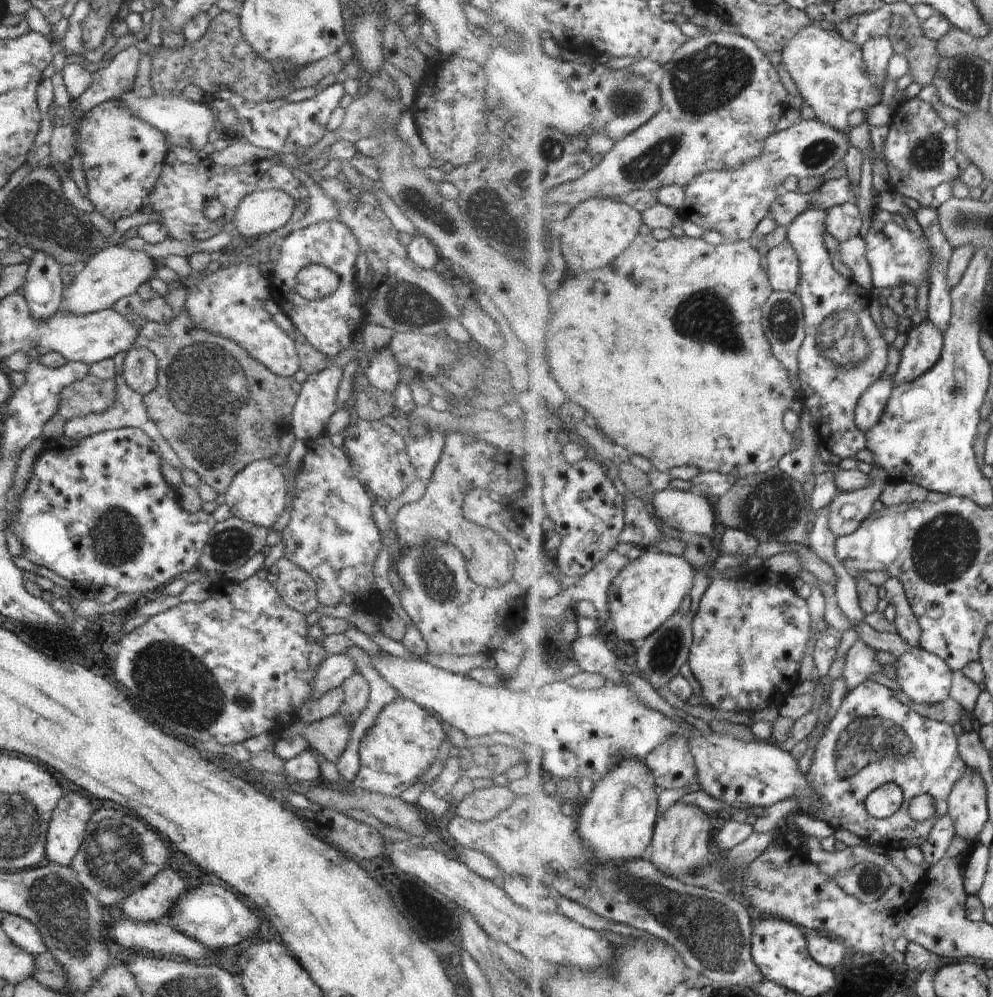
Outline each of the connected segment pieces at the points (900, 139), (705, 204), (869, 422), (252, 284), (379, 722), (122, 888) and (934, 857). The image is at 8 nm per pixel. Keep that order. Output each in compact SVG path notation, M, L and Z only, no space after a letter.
M917 96L900 103L894 109L890 137L884 147L885 162L890 173L889 190L916 199L928 207L935 200L935 191L945 183L958 179L970 166L972 160L960 147L959 126L948 124L934 104Z
M806 120L792 126L789 130L775 133L764 144L763 152L756 158L742 163L739 167L726 170L707 171L700 174L686 192L686 209L683 217L694 222L702 229L718 230L726 242L748 240L754 236L758 224L771 214L772 206L781 198L781 188L790 176L802 178L822 178L828 174L840 160L846 158L850 150L850 135L840 133L835 127L822 120Z
M894 376L881 379L864 394L856 412L858 425L864 433L870 433L886 415L890 400L895 392Z
M244 257L238 264L220 267L216 272L205 270L196 285L186 288L186 312L199 328L242 346L251 358L268 368L275 376L293 377L298 370L298 358L293 338L272 320L262 304L271 299L268 278L258 264Z
M399 695L384 707L374 723L362 738L360 770L351 784L354 790L400 797L405 789L417 784L418 776L438 760L448 728L436 715Z
M97 810L90 816L86 834L70 868L84 888L102 906L121 906L120 902L148 884L164 866L168 866L170 850L160 834L142 820L118 810Z
M950 814L940 818L932 828L928 842L920 847L924 861L930 865L938 865L950 852L956 837L957 833Z

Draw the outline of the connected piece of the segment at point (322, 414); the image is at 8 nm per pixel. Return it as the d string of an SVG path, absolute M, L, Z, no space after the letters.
M330 366L322 374L309 375L308 380L302 383L300 397L296 400L291 413L290 429L297 440L313 440L324 434L329 419L335 414L336 391L341 383L342 370L337 366Z

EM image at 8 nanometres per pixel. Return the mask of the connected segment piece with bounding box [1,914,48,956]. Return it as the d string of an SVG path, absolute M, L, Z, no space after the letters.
M6 914L1 922L1 928L4 933L14 944L20 946L24 952L28 954L42 954L46 952L46 944L42 942L40 932L36 930L36 926L20 916Z

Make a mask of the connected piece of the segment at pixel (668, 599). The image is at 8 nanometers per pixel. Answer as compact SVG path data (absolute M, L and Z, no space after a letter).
M651 548L644 550L640 558L619 575L611 591L611 611L613 631L622 640L636 642L648 641L661 630L682 608L684 598L696 588L699 570L683 555L669 554Z

